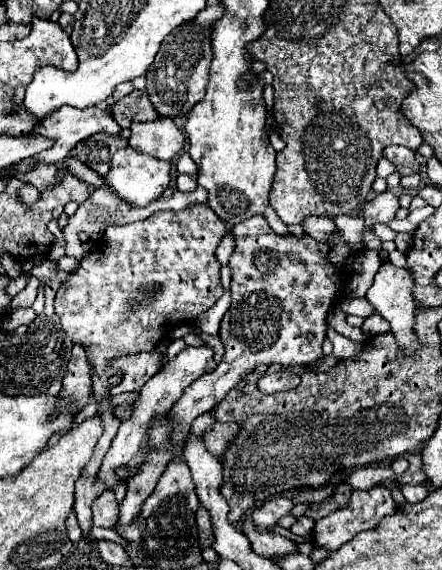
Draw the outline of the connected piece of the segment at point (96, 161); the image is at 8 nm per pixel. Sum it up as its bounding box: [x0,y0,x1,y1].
[74,133,128,175]

